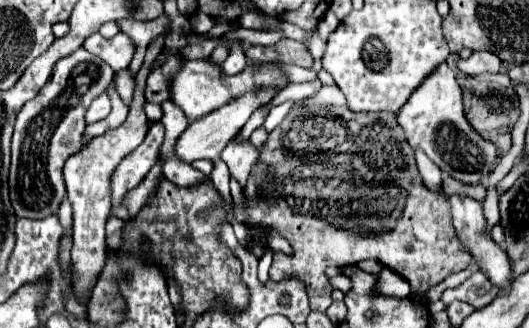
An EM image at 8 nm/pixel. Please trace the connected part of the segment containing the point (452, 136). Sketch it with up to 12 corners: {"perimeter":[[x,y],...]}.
{"perimeter":[[446,62],[396,112],[412,150],[464,184],[490,172]]}

